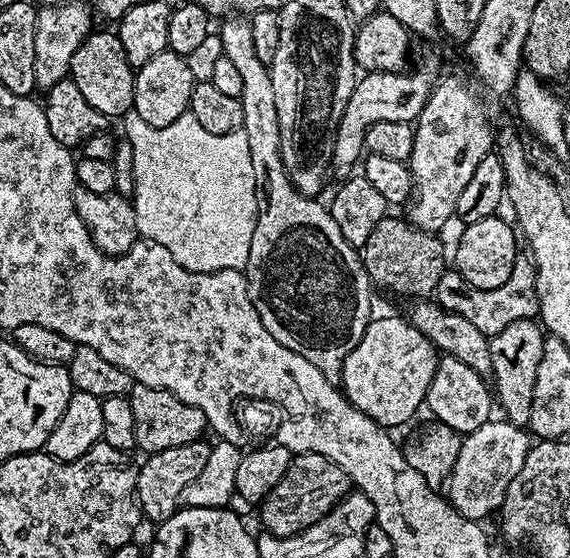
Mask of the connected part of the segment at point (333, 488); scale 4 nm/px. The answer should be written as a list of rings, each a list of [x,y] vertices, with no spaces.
[[[316,453],[294,455],[288,465],[288,473],[280,477],[276,489],[261,501],[260,515],[262,511],[265,534],[276,537],[299,535],[304,529],[316,525],[316,521],[324,518],[351,490],[348,473],[344,473],[340,465],[328,461],[328,457],[320,457]]]

